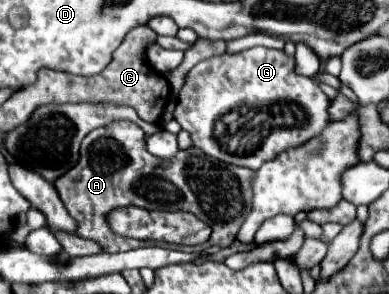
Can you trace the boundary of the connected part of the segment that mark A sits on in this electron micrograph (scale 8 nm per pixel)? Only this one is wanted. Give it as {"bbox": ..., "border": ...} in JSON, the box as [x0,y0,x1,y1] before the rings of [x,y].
{"bbox":[55,122,253,252],"border":[[[113,122],[109,126],[89,132],[81,144],[79,162],[55,180],[57,192],[77,222],[77,236],[97,242],[103,252],[127,252],[141,246],[157,246],[153,240],[129,240],[113,234],[105,222],[105,214],[121,206],[161,208],[161,210],[187,210],[207,222],[213,232],[201,246],[179,246],[185,252],[201,252],[209,246],[227,248],[233,244],[245,216],[253,208],[253,170],[241,166],[221,164],[197,148],[189,148],[187,164],[181,172],[173,174],[173,162],[161,162],[145,148],[145,132],[133,122]]]}

